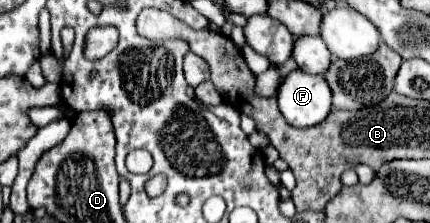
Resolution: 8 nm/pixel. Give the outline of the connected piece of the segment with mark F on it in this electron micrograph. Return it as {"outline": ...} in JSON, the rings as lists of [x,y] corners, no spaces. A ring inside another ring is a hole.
{"outline":[[[301,69],[289,73],[277,87],[277,105],[283,117],[293,127],[313,127],[331,111],[331,89],[323,75],[309,75]]]}

